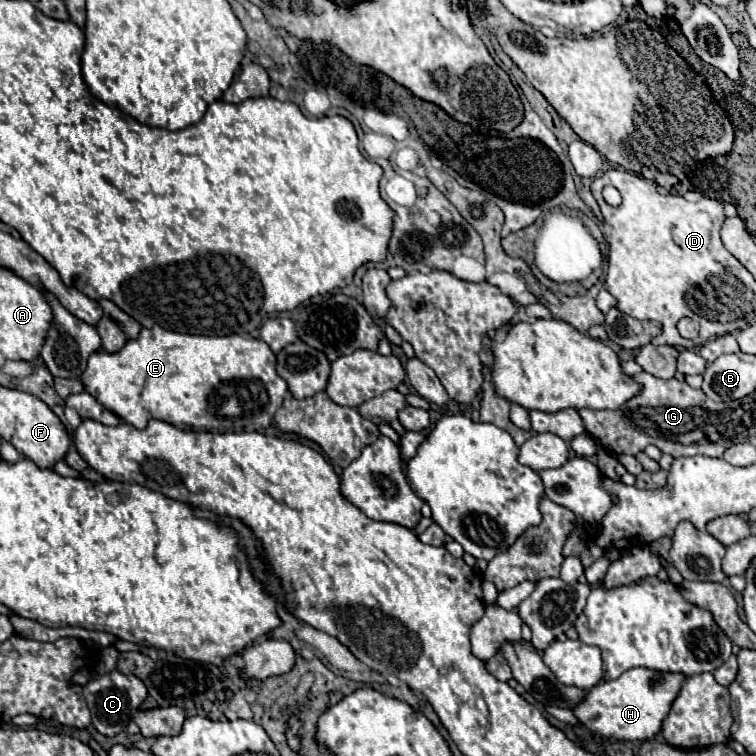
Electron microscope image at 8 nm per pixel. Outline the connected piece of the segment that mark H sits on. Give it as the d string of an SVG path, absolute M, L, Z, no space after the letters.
M634 667L624 671L618 679L594 685L572 711L580 725L594 735L606 739L646 741L660 731L662 719L666 717L666 711L670 711L670 703L674 701L674 695L678 695L682 679L686 677L680 673L660 673L646 667Z

